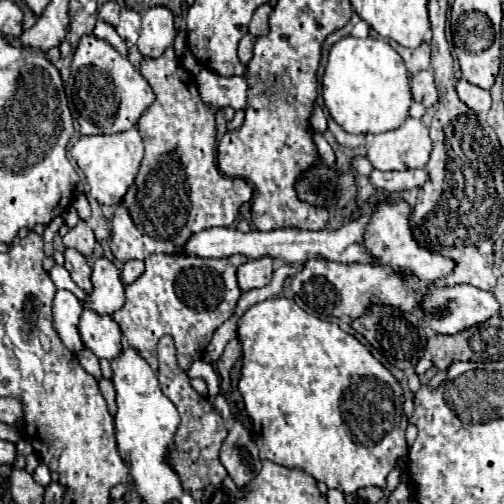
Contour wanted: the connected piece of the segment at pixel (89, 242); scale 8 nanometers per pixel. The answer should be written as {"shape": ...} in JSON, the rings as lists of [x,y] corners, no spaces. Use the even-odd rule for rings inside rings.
{"shape":[[[79,221],[79,223],[63,237],[63,243],[65,243],[65,247],[77,249],[79,253],[83,253],[83,255],[87,257],[87,255],[91,255],[93,249],[95,249],[93,229],[91,229],[85,221]]]}

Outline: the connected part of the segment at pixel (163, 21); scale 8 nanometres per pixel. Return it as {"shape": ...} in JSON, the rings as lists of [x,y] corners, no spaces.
{"shape":[[[151,7],[143,15],[141,35],[137,47],[143,57],[161,57],[167,47],[173,45],[175,27],[173,27],[173,13],[167,7]]]}

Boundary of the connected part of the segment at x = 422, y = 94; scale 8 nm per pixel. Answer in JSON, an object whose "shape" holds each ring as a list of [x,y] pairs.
{"shape":[[[421,71],[411,77],[411,93],[413,99],[423,103],[425,107],[433,107],[437,103],[437,89],[433,83],[433,73],[431,71]]]}

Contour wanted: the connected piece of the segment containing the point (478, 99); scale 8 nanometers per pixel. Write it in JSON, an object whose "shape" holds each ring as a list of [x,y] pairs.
{"shape":[[[461,79],[461,81],[457,83],[457,95],[459,95],[459,99],[461,99],[465,105],[469,105],[477,115],[479,115],[479,113],[487,113],[489,107],[491,107],[491,95],[489,95],[489,91],[481,89],[481,87],[477,87],[477,85],[471,85],[471,83],[465,81],[465,79]]]}

